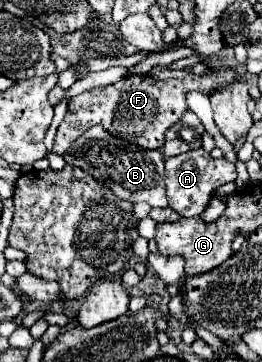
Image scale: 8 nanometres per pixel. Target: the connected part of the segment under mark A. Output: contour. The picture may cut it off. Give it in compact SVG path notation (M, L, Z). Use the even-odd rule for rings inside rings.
M203 147L165 159L165 175L167 175L165 183L167 183L169 207L175 209L181 217L201 215L203 209L207 207L213 191L219 189L221 185L237 179L237 171L235 171L233 163L229 163L225 159L213 159Z

